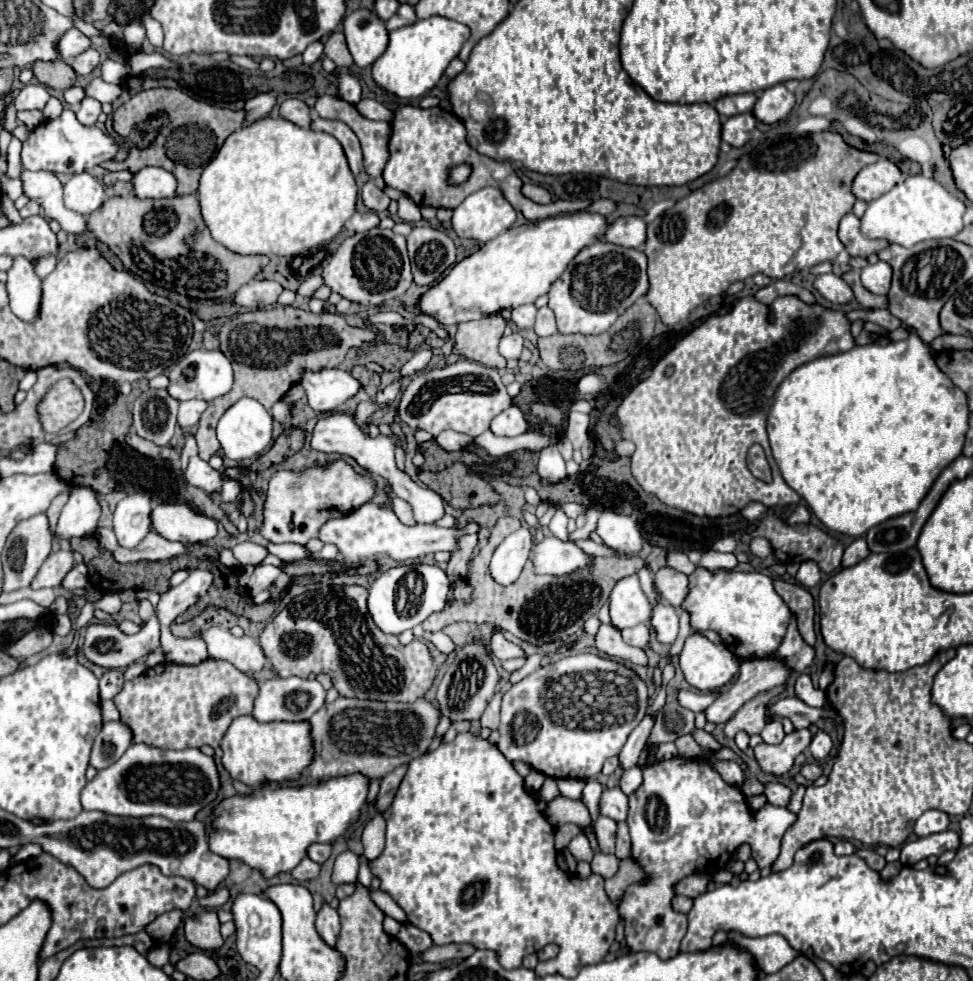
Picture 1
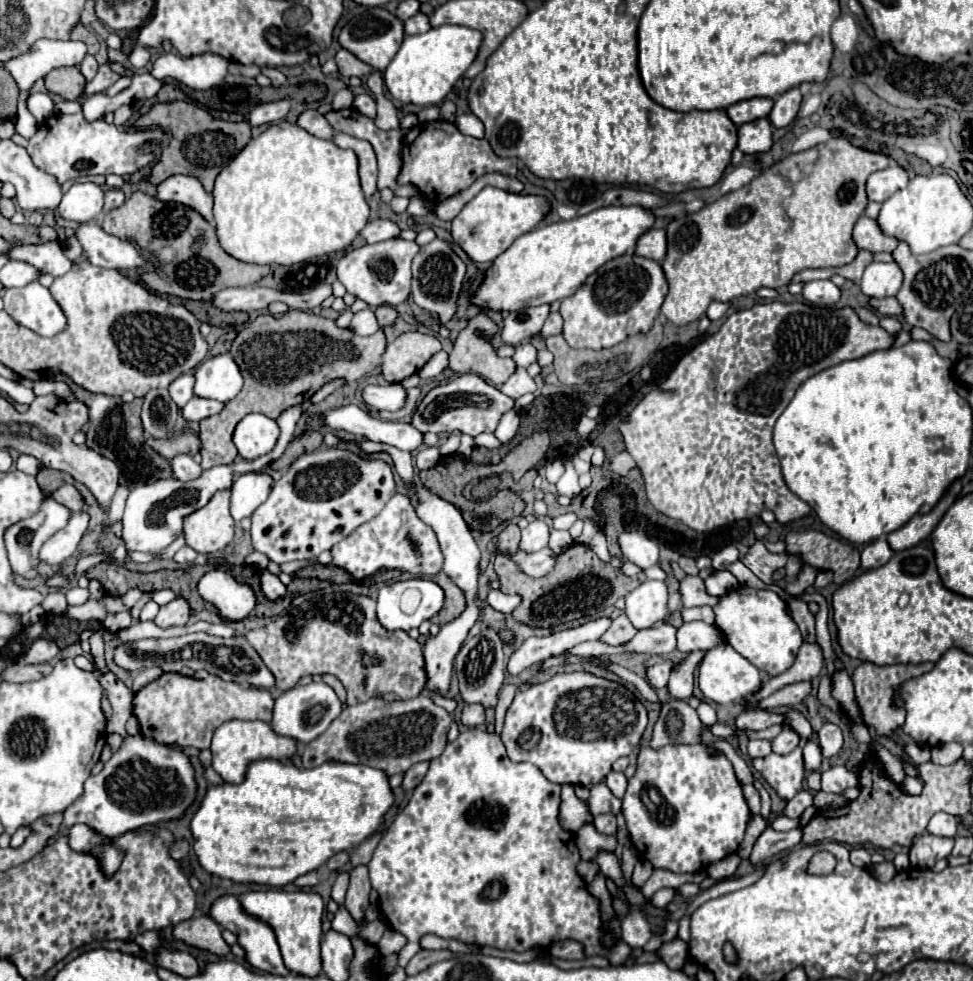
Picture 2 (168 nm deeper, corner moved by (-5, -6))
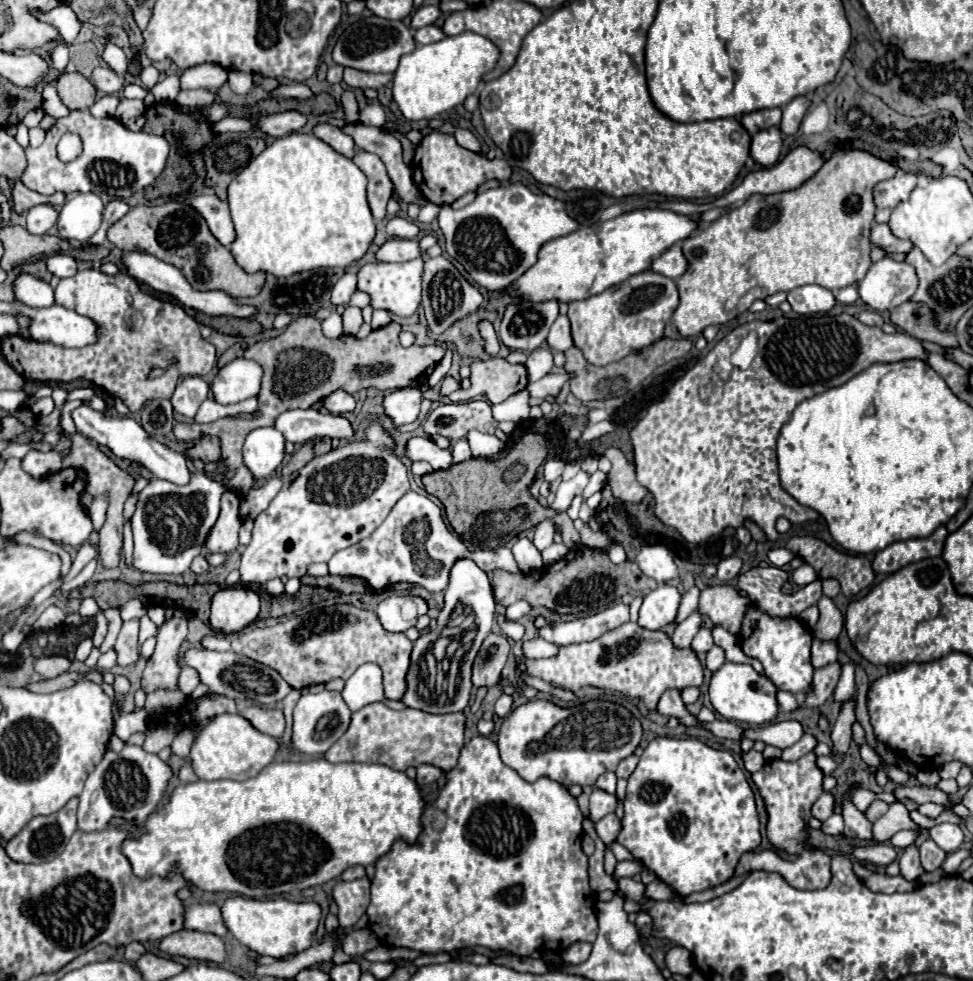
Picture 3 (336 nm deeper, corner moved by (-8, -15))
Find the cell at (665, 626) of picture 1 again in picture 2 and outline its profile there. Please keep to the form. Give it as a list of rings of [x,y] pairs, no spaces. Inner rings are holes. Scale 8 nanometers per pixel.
[[[685,622],[677,632],[677,650],[711,650],[719,644],[717,632],[705,622]]]

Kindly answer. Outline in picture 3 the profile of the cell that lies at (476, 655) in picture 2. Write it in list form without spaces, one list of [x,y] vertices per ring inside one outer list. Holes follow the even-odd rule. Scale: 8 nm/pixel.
[[[490,633],[480,647],[478,657],[474,659],[472,685],[476,689],[494,687],[500,681],[500,673],[504,669],[508,653],[510,653],[508,639],[498,633]]]

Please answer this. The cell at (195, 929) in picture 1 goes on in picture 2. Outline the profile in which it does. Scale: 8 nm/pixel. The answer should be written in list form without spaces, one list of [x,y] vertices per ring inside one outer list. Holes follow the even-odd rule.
[[[197,916],[185,922],[179,922],[177,926],[173,926],[173,936],[189,946],[207,950],[217,956],[227,956],[231,950],[221,936],[219,924],[213,922],[209,916]]]

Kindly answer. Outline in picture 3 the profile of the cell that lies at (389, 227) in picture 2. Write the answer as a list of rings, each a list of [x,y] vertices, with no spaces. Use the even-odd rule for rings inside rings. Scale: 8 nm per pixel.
[[[392,237],[392,239],[384,241],[380,245],[380,249],[376,251],[378,261],[408,261],[408,259],[416,259],[416,257],[424,257],[424,253],[418,249],[418,241],[414,241],[414,239]]]

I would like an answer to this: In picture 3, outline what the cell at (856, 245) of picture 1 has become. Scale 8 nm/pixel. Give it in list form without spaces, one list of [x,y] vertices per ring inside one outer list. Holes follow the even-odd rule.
[[[876,223],[870,231],[870,243],[872,247],[880,247],[884,249],[886,253],[908,253],[912,249],[912,243],[910,241],[904,241],[904,239],[896,239],[890,231],[888,225],[884,223]]]

